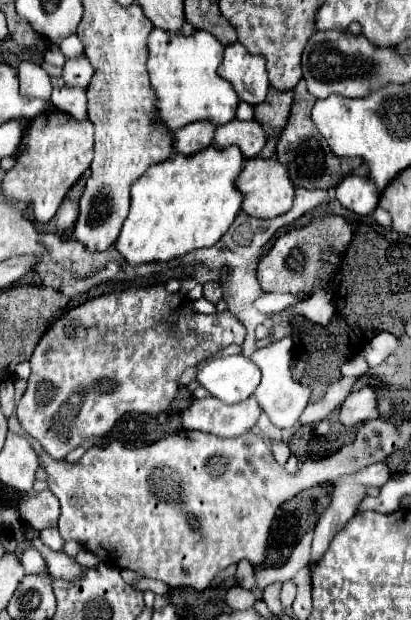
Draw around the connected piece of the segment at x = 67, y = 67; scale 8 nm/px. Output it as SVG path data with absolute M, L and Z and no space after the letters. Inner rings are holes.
M85 54L65 60L65 64L63 64L63 80L65 80L67 86L87 88L91 76L93 76L93 68L91 68L91 62L87 60Z

